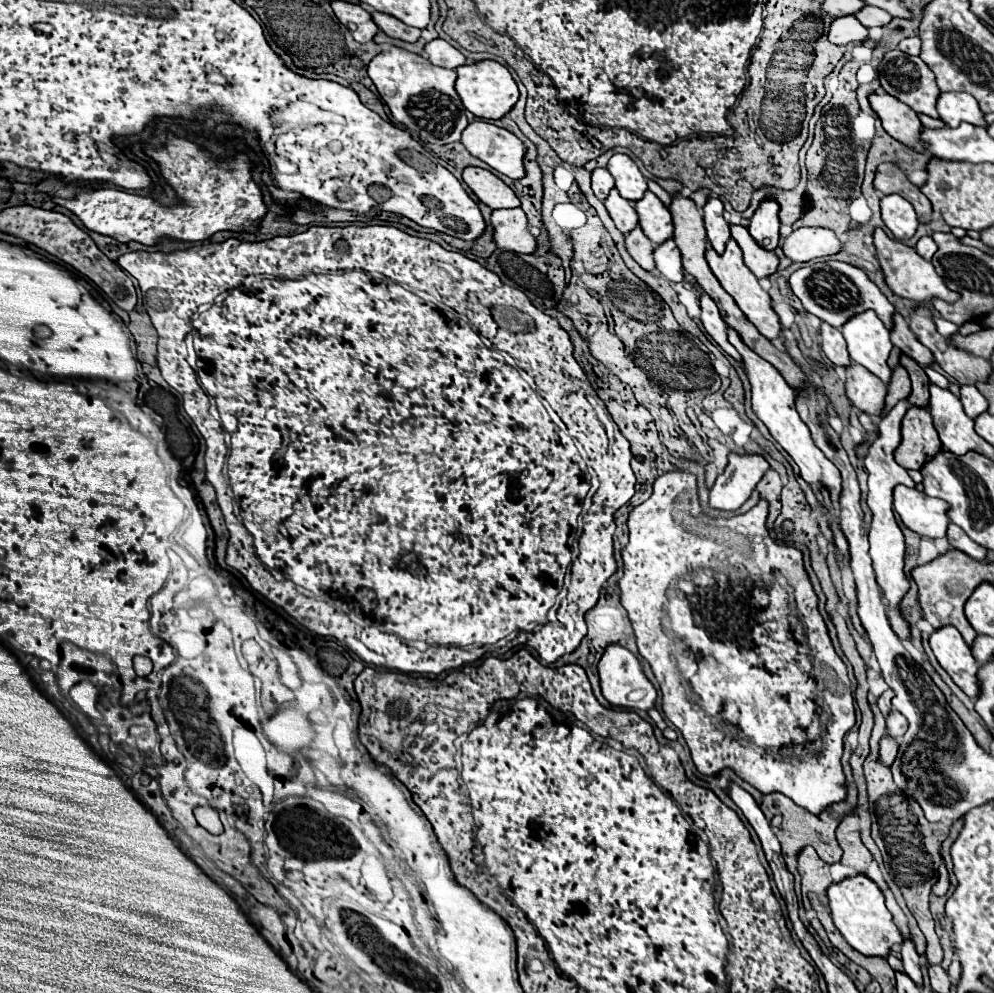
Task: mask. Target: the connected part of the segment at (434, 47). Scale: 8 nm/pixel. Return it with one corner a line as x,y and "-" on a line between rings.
435,38
431,42
425,44
425,54
427,54
427,60
435,66
443,66
443,68
457,68
457,66
463,66
465,64
465,56
453,48
449,42
445,42
443,38

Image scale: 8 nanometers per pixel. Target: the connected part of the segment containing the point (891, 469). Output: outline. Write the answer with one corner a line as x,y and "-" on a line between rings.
903,398
897,402
897,406
881,418
879,422
879,434
877,440
871,444
867,456
865,456
865,468
869,472
869,498
867,504
873,510
873,522
871,522
871,530
869,530
869,554
873,558
873,568
877,574
877,582
885,592
885,598
891,604
891,612
889,612
889,622
895,630
895,634
899,638
909,638
909,630
907,630
907,622
905,618
899,614
899,602
903,598
903,594
909,590
909,582
903,574
903,554
905,554
905,542
903,542
903,532
895,520
893,514
893,488
897,484
905,484
905,486
915,486
915,482
911,480
911,476
907,474
907,470
903,466
899,466
893,458
893,452
897,448
897,444
901,442
901,418
905,416
905,412
909,410
909,400

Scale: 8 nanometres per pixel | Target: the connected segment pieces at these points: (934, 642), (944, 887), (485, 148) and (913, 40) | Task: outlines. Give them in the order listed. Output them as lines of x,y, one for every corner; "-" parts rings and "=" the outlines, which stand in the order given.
941,626
929,636
929,644
939,664
947,670
953,682
969,696
975,698
977,690
977,662
971,654
971,648
959,636
955,626
=
943,860
941,868
939,868
939,880
937,880
935,886
933,886
933,894
935,894
935,896
945,896
947,890
949,890
949,872
947,872
945,860
=
473,120
461,134
461,144
493,170
517,180
525,176
523,142
487,120
=
915,34
915,36
909,36
909,38
903,38
903,40
899,42
899,48
901,48
903,52
907,52
907,54
919,54
919,50
921,50
921,40
919,40
917,34

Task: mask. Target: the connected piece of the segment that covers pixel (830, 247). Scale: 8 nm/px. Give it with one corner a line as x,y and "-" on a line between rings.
797,228
793,230
785,242
783,252
793,262
809,262
819,256
831,256
839,252
841,240
833,234
833,230
827,228

